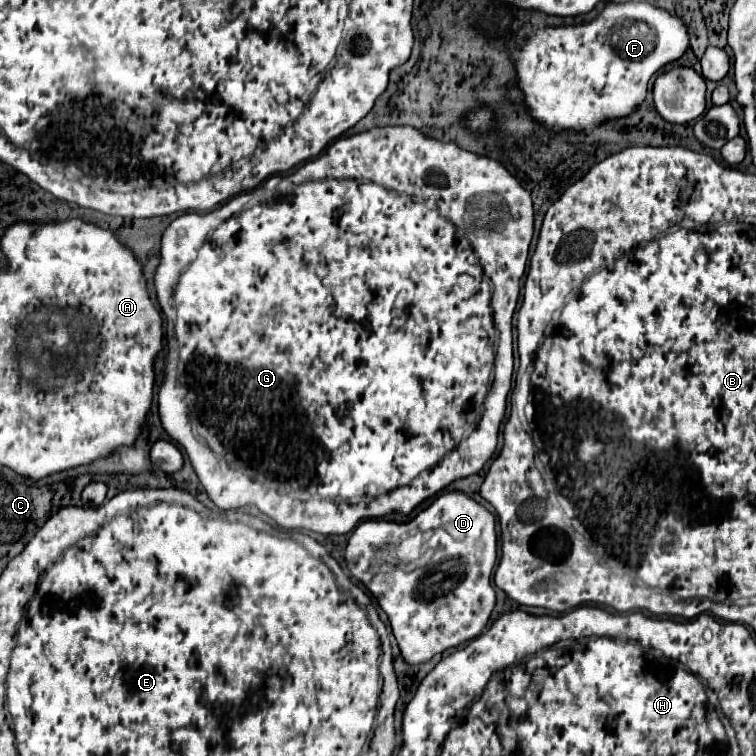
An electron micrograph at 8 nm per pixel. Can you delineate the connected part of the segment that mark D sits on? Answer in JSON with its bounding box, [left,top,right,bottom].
[345,491,497,665]

